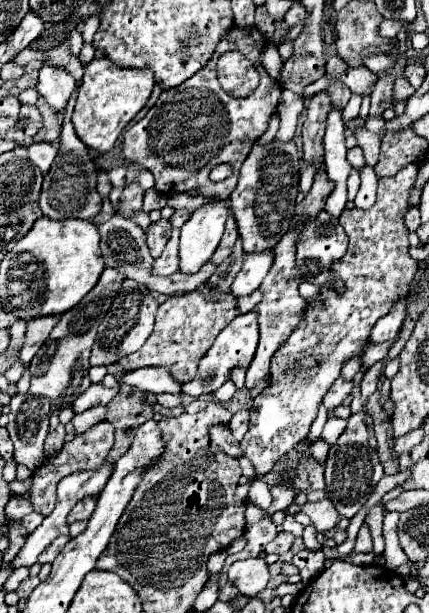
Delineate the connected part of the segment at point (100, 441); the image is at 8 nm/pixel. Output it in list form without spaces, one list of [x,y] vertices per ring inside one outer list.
[[[101,421],[97,425],[93,425],[89,431],[81,433],[81,435],[75,435],[73,441],[65,443],[63,449],[55,455],[55,457],[49,457],[35,473],[33,473],[33,485],[31,485],[31,491],[29,491],[29,501],[33,505],[33,511],[41,513],[41,515],[49,515],[55,507],[55,487],[57,483],[71,475],[71,473],[77,473],[77,471],[85,471],[85,469],[95,469],[99,467],[107,453],[111,451],[113,447],[113,425],[109,421]]]

